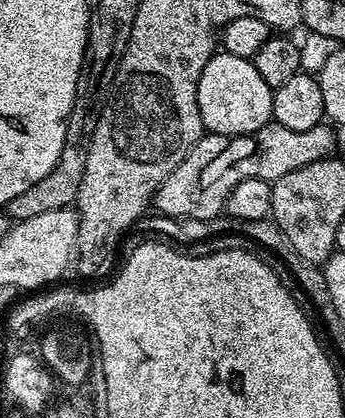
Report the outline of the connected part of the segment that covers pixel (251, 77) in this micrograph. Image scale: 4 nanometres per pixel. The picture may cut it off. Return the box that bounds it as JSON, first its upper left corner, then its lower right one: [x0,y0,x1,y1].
[197,51,273,139]

